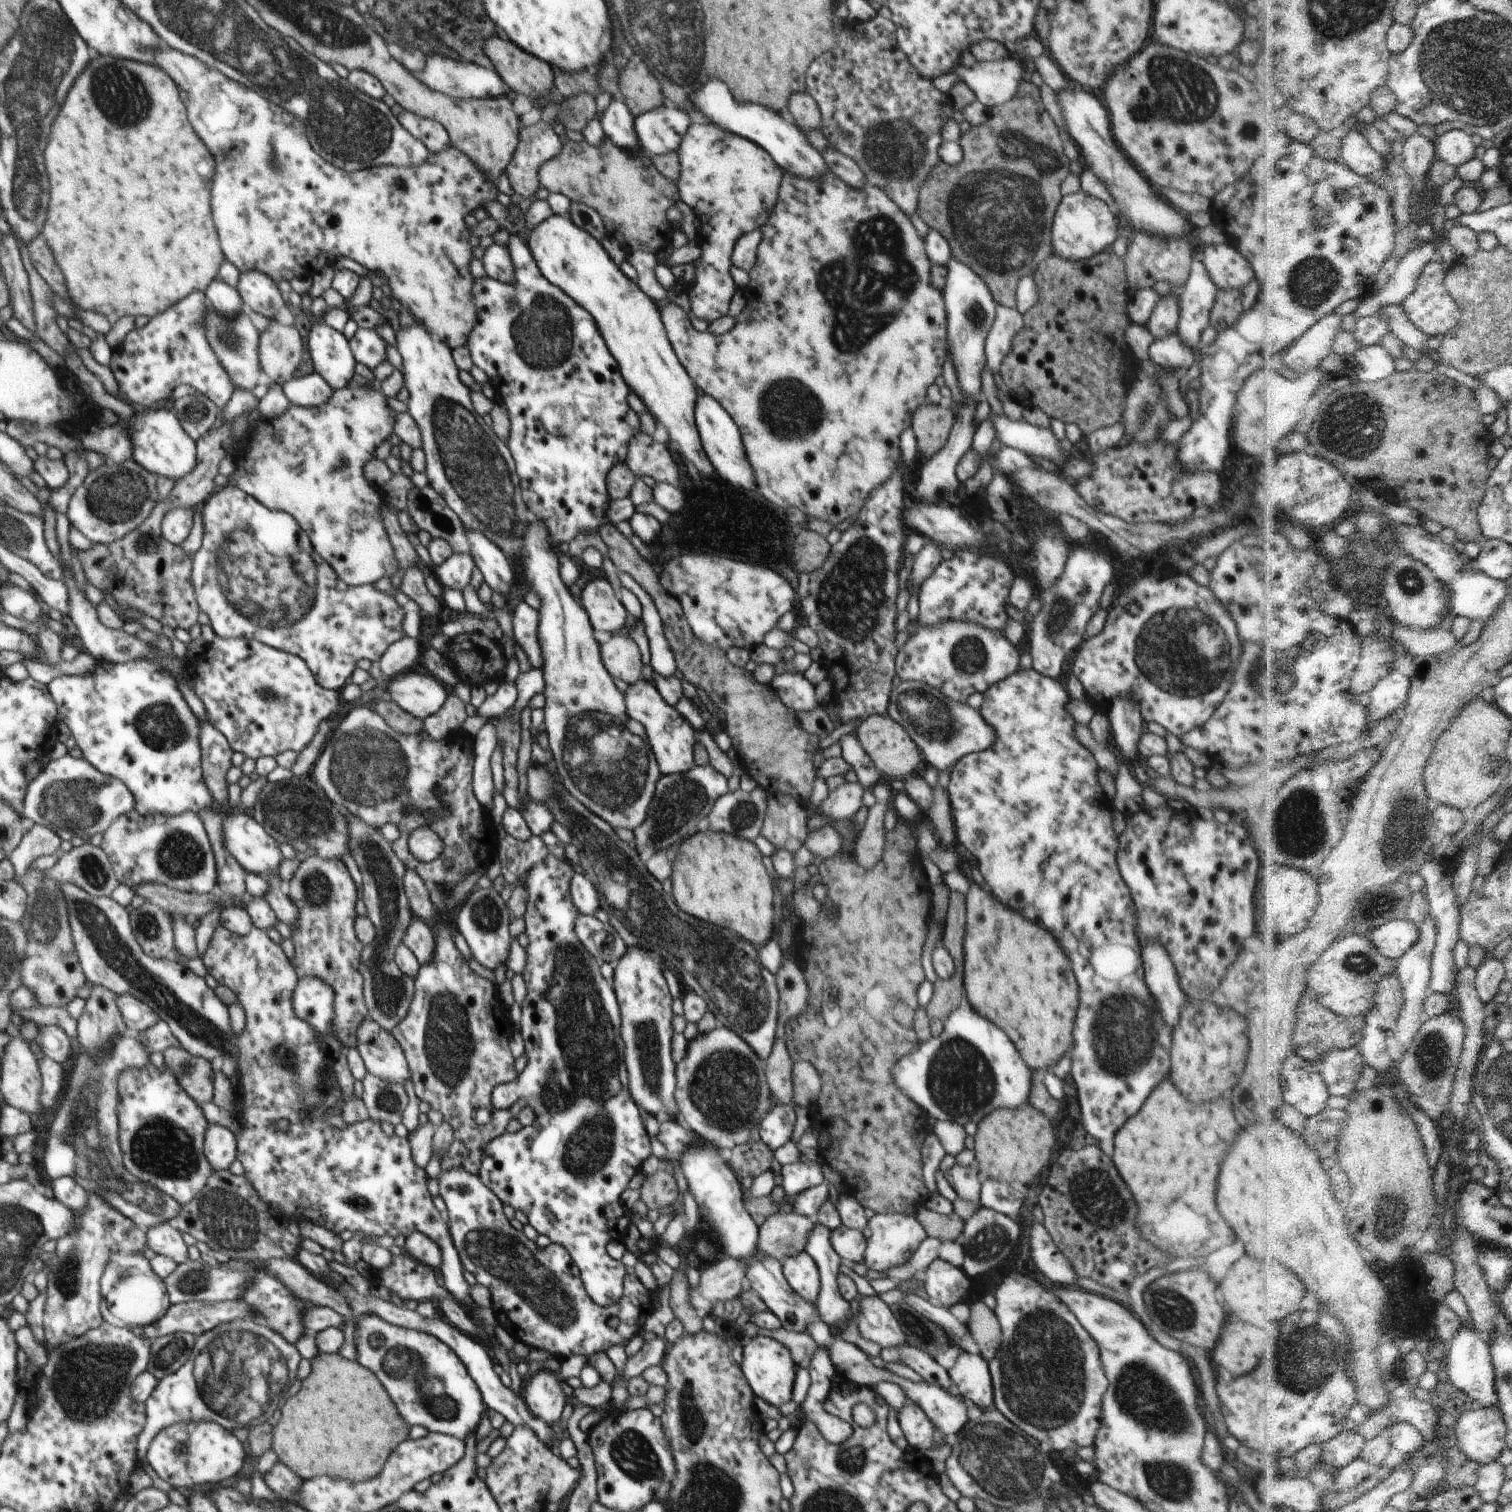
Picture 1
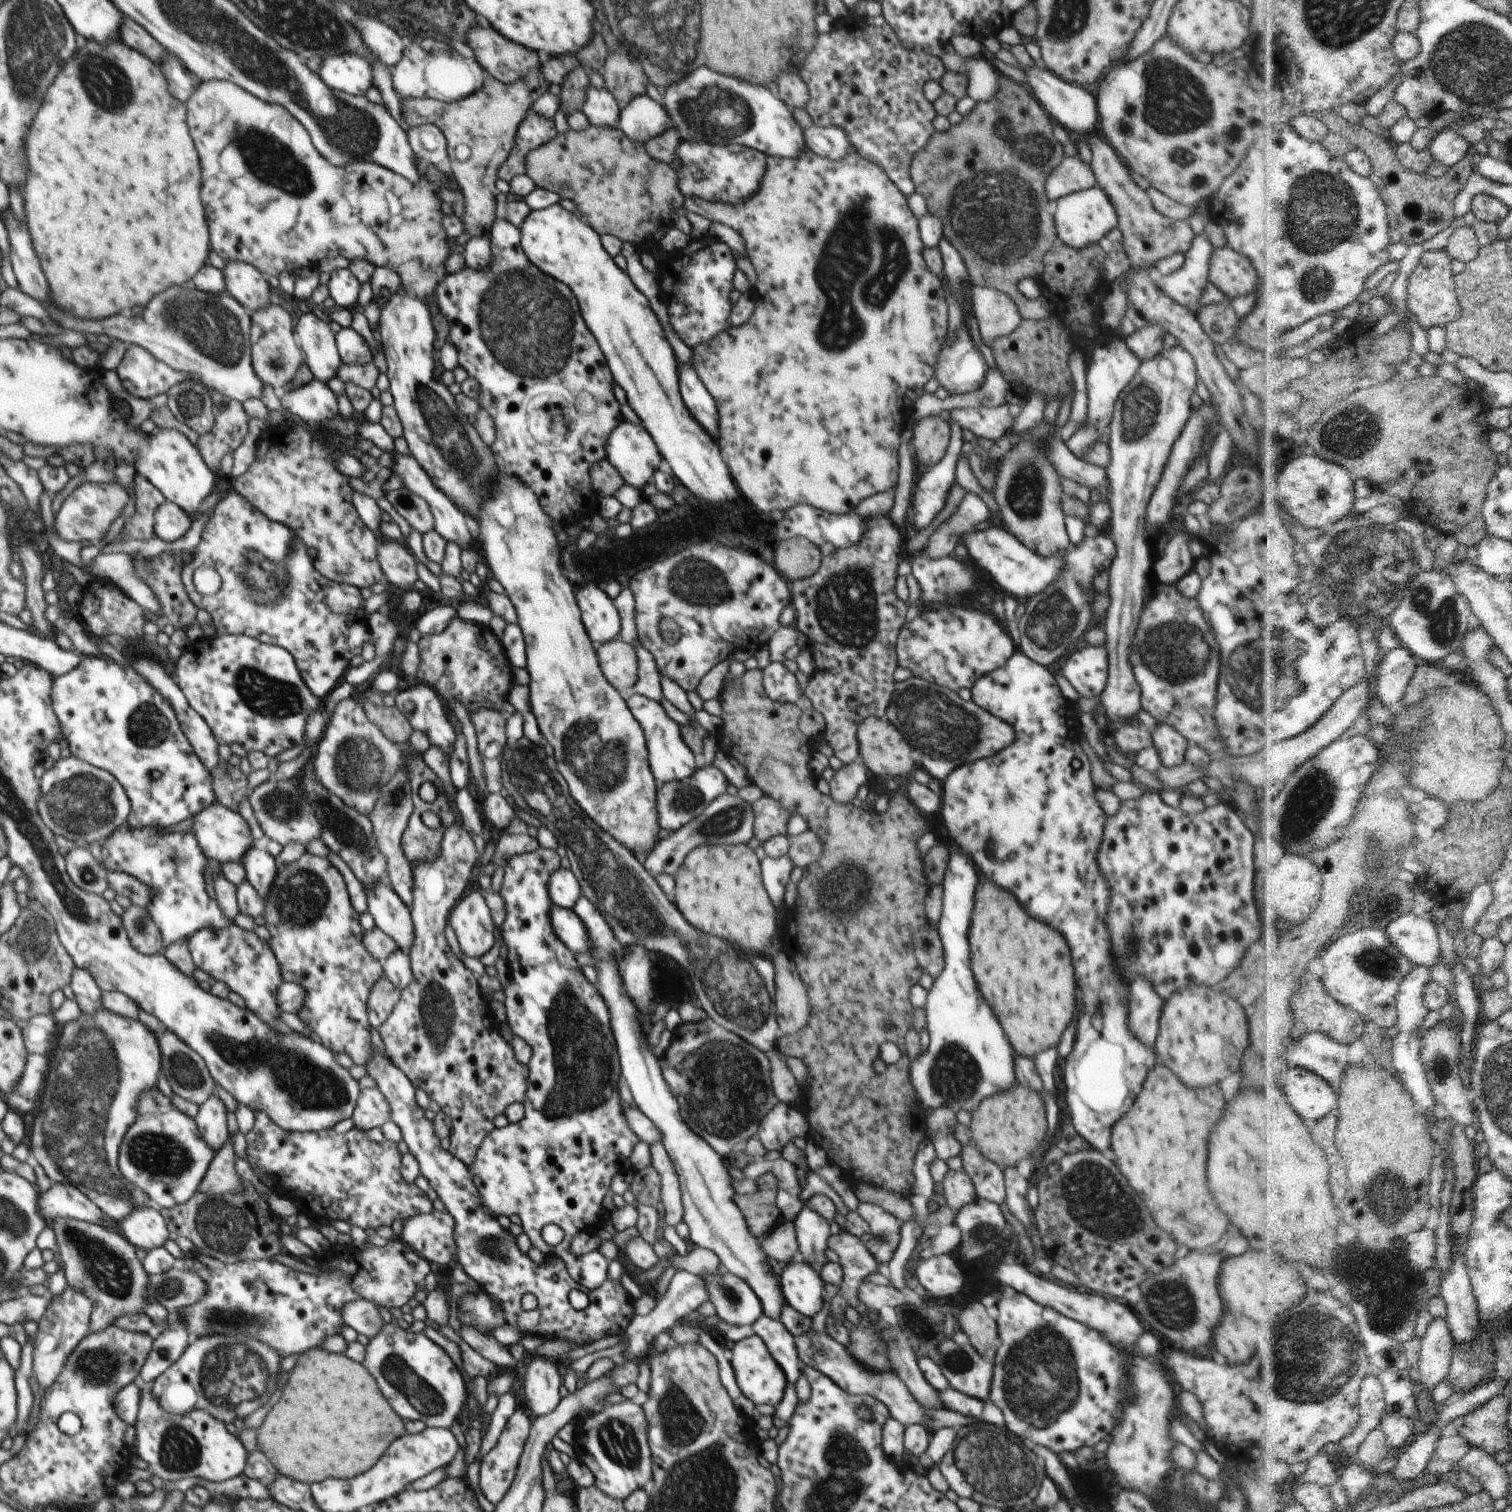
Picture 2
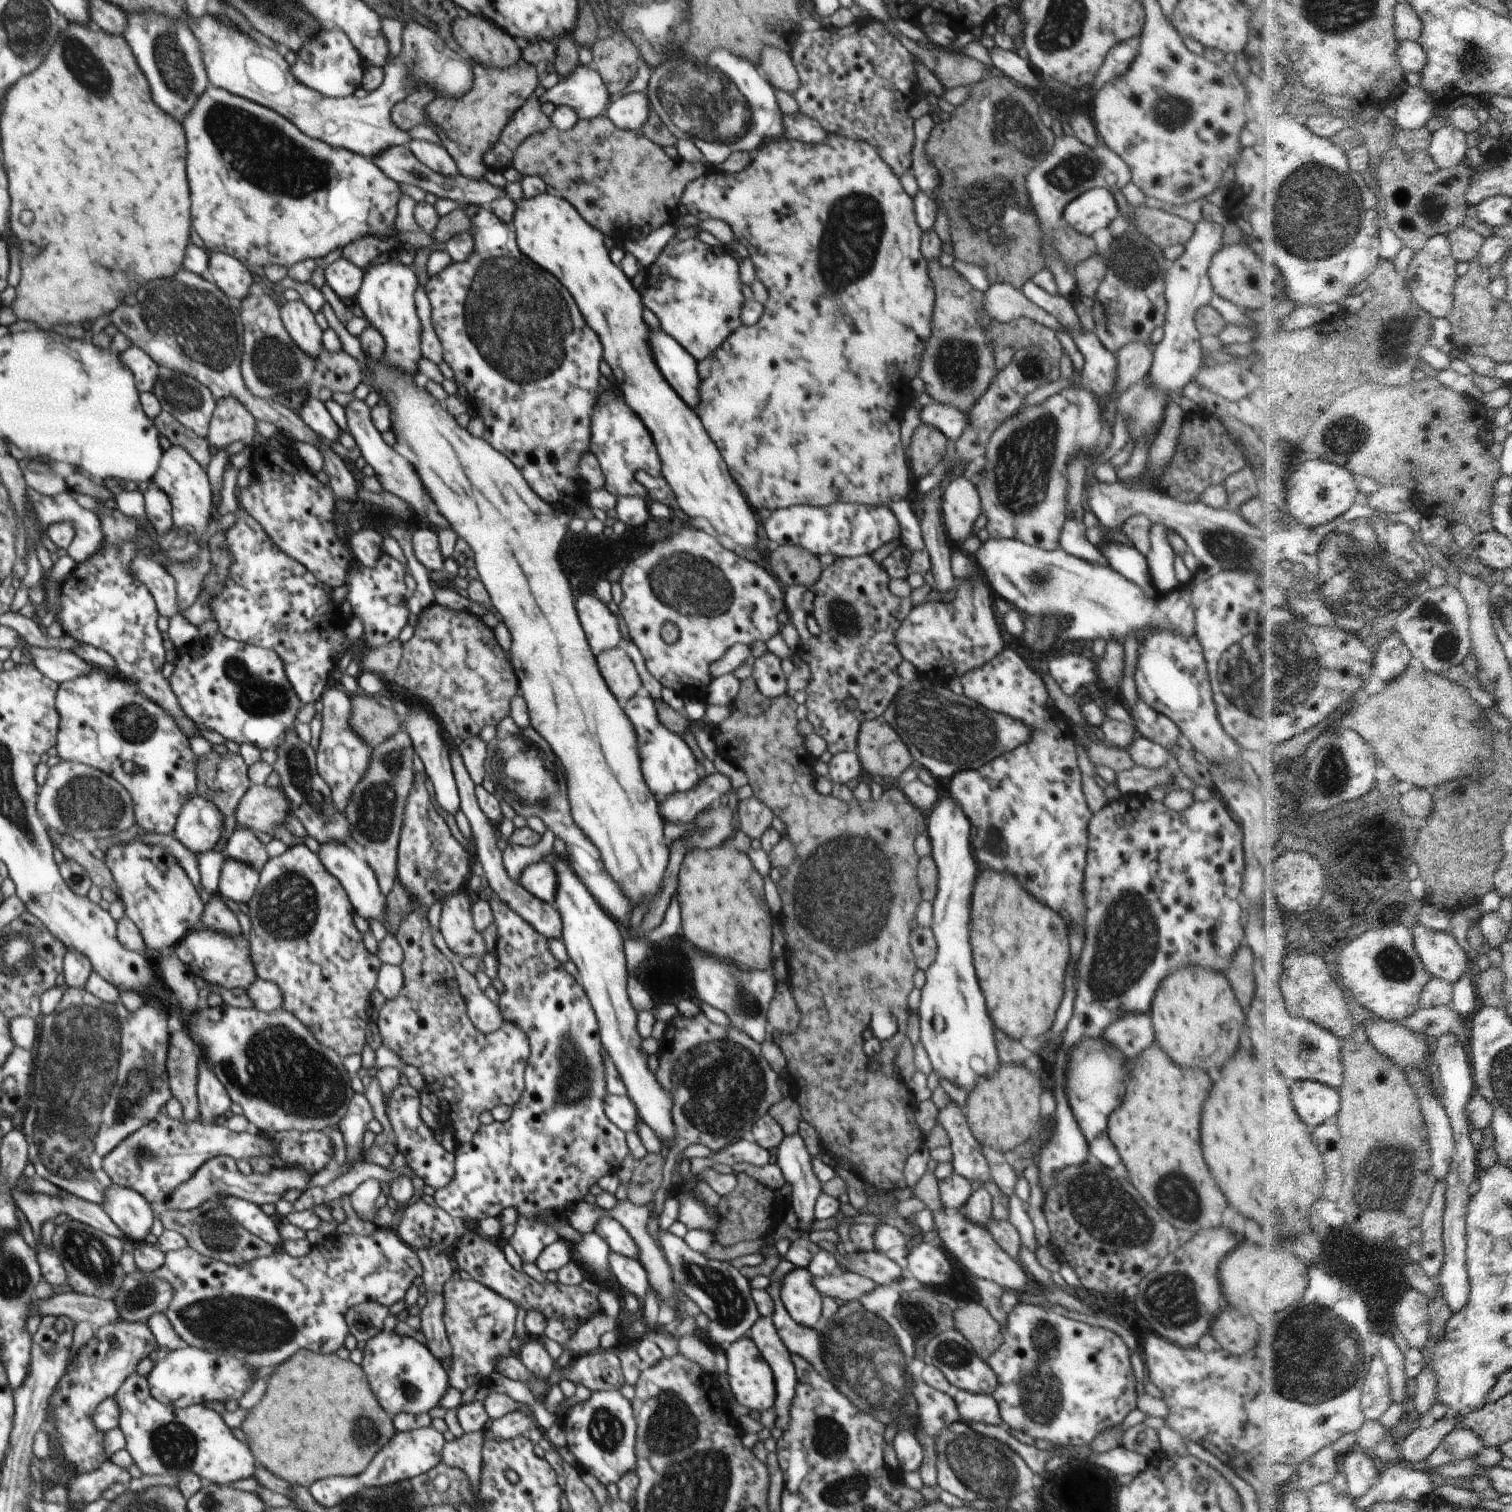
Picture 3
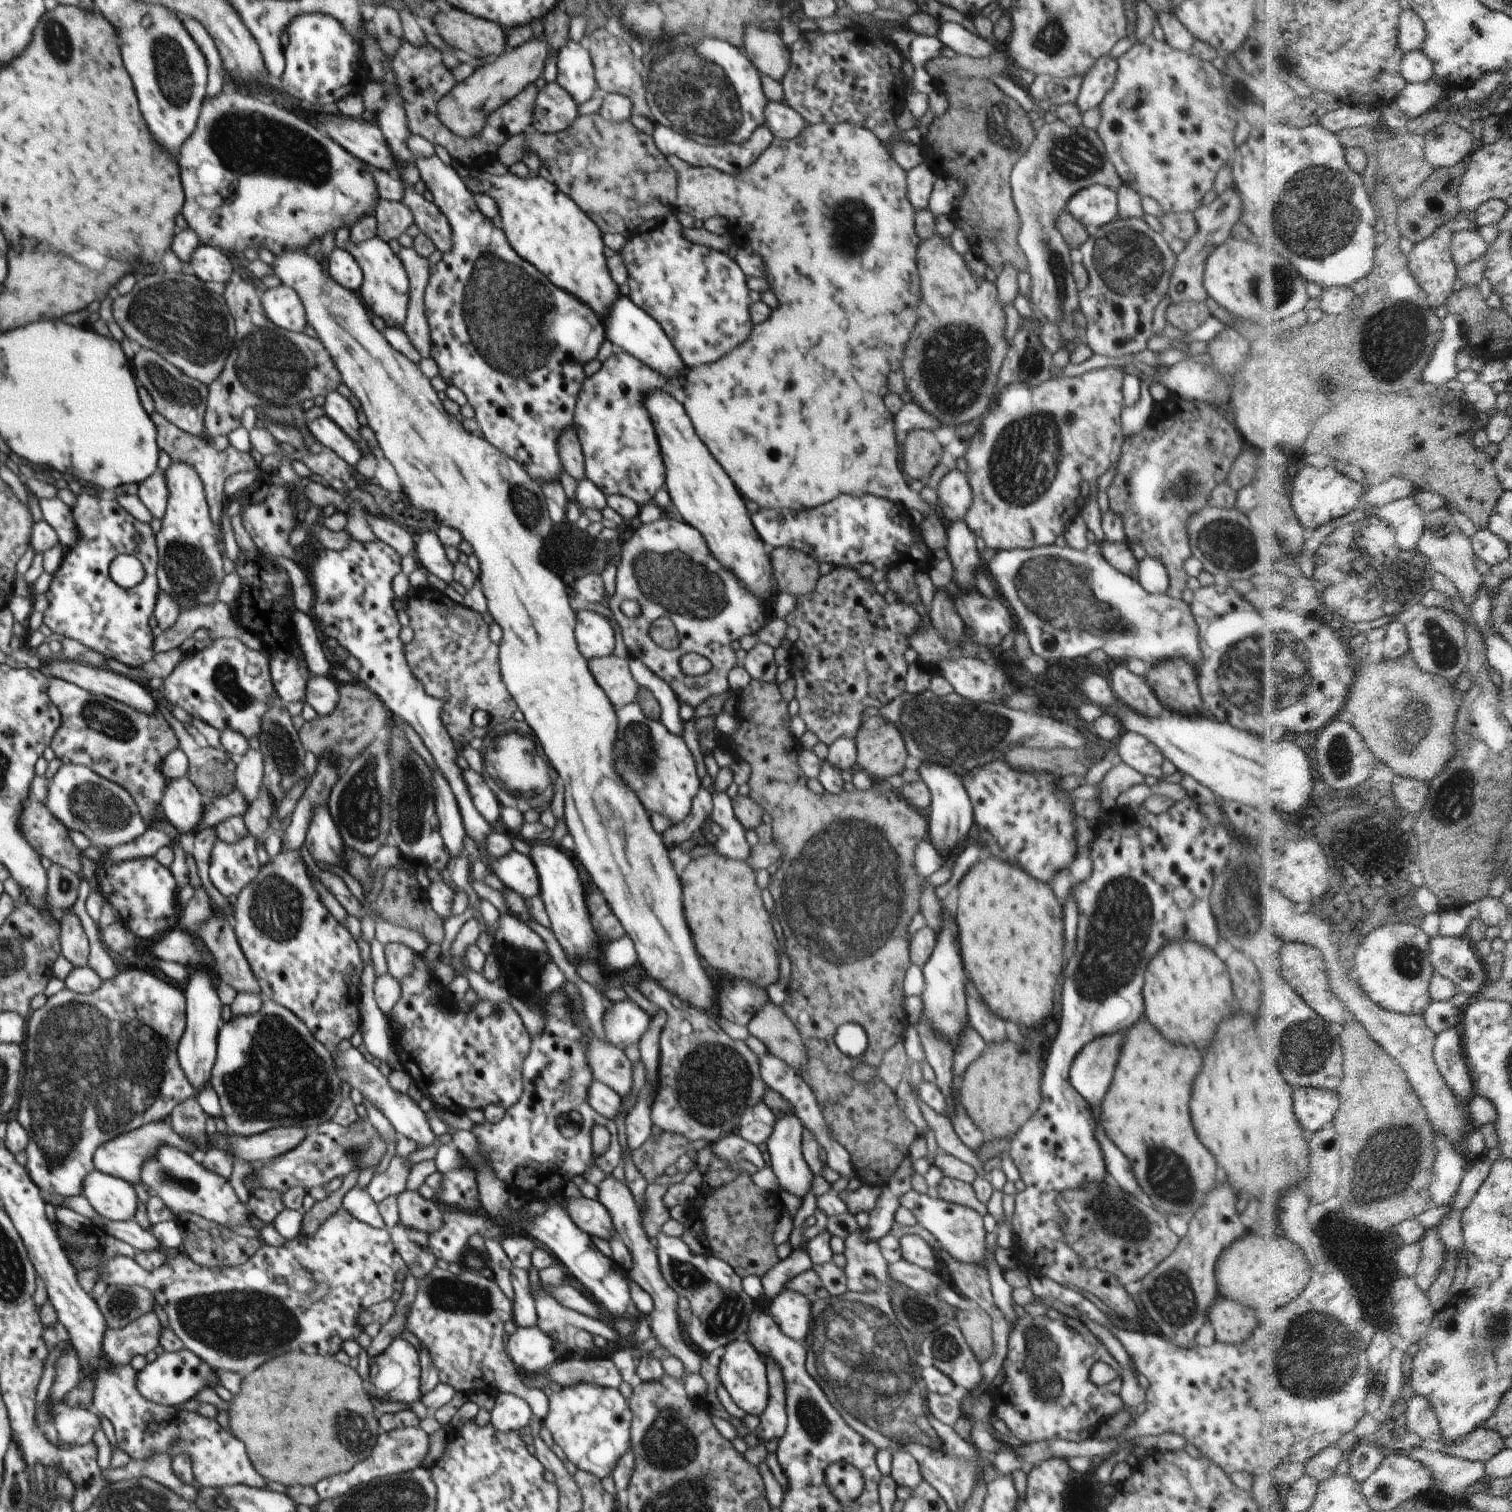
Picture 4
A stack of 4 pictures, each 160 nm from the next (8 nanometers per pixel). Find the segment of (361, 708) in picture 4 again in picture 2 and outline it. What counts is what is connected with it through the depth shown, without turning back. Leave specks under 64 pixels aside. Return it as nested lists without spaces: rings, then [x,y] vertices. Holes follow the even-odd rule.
[[[367,701],[363,707],[366,716],[394,742],[408,741],[410,735],[415,731],[407,716],[396,706],[378,706],[371,701]]]

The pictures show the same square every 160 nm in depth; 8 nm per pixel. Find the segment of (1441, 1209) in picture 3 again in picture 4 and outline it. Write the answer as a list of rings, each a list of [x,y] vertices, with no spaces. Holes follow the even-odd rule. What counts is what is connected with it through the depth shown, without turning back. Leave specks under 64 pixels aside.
[[[1438,1225],[1427,1229],[1421,1242],[1423,1244],[1423,1257],[1416,1279],[1420,1288],[1423,1288],[1428,1294],[1432,1285],[1442,1276],[1449,1250],[1446,1248],[1446,1242],[1440,1238]]]

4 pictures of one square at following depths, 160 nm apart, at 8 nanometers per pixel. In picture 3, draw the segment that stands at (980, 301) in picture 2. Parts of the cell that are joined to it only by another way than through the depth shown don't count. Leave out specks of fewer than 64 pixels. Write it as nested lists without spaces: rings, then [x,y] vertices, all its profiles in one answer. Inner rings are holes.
[[[992,282],[988,290],[983,292],[983,310],[989,320],[994,319],[999,323],[1009,323],[1026,317],[1054,332],[1065,330],[1065,326],[1060,324],[1054,315],[1048,314],[1043,308],[1028,300],[1024,293],[1014,288],[1010,282]]]

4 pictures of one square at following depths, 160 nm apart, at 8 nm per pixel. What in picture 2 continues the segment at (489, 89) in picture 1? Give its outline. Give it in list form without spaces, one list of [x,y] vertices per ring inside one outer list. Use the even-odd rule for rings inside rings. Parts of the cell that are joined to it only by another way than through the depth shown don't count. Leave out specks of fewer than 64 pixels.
[[[416,38],[414,42],[408,40],[402,60],[390,70],[398,96],[417,99],[432,97],[445,103],[458,102],[478,92],[487,75],[476,58],[466,58],[446,43],[432,38]]]

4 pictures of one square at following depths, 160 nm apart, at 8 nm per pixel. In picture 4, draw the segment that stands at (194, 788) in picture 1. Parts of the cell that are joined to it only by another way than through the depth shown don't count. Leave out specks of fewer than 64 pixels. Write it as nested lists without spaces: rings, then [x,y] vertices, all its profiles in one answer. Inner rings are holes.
[[[54,677],[49,678],[48,696],[61,714],[60,726],[50,746],[55,756],[66,764],[87,766],[96,774],[123,786],[138,805],[140,816],[147,827],[152,827],[157,821],[166,821],[160,802],[169,786],[169,780],[172,779],[169,779],[161,768],[164,758],[179,748],[179,740],[161,710],[156,707],[153,713],[143,713],[113,698],[89,693],[71,682]]]

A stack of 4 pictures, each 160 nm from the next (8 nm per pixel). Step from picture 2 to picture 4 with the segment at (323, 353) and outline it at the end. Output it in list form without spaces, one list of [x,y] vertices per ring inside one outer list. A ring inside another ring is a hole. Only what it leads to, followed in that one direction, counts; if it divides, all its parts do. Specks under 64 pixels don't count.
[[[288,285],[260,292],[266,316],[280,328],[302,333],[307,324],[304,305],[298,293]]]

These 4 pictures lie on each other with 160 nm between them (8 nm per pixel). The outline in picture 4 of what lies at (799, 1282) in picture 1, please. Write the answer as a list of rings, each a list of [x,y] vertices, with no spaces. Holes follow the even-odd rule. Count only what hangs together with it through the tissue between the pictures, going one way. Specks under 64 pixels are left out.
[[[784,1289],[765,1309],[787,1337],[804,1342],[814,1317],[812,1306],[812,1301],[801,1292]]]

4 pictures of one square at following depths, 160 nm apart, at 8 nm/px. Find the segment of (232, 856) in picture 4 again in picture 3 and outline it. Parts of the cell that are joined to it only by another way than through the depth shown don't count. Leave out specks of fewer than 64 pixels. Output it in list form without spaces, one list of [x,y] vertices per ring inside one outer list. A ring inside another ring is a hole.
[[[226,854],[223,862],[219,892],[222,897],[238,904],[248,904],[259,883],[259,872],[250,865],[230,859]]]

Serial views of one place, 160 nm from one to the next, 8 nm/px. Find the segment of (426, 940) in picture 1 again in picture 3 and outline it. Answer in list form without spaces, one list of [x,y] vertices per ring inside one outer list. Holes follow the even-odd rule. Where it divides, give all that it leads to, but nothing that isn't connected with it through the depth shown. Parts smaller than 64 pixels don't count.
[[[334,841],[321,845],[318,856],[327,871],[342,883],[355,912],[367,921],[378,919],[382,922],[386,914],[386,895],[381,893],[378,879],[370,865],[361,860],[349,847]]]

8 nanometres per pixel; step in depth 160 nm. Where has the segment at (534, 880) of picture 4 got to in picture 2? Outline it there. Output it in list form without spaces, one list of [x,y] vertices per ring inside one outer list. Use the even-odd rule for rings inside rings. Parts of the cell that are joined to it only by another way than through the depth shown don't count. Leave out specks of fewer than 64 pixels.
[[[562,867],[553,872],[549,880],[549,895],[554,905],[572,909],[582,894],[580,883],[572,870]]]

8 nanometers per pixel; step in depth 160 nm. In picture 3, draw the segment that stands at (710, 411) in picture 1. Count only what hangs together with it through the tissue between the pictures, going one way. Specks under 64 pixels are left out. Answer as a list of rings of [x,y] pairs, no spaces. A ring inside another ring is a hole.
[[[650,328],[649,331],[650,346],[654,348],[653,355],[660,372],[690,408],[697,407],[701,402],[697,360],[670,335]]]

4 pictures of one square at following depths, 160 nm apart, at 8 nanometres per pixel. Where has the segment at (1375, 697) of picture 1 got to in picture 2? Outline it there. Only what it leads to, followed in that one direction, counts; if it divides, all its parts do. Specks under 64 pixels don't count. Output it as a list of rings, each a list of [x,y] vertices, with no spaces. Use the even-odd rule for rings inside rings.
[[[1404,646],[1386,654],[1376,675],[1379,679],[1379,700],[1388,708],[1395,709],[1406,696],[1419,662],[1415,654]]]

